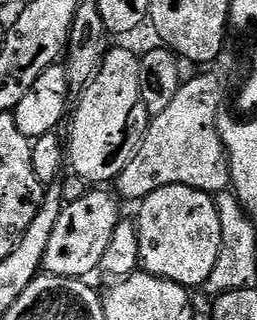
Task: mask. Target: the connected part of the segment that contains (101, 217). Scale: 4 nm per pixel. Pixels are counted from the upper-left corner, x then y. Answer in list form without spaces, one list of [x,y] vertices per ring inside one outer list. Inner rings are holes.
[[[93,188],[86,195],[82,195],[82,199],[65,204],[64,210],[58,215],[58,223],[54,223],[50,243],[46,243],[42,266],[45,274],[88,279],[92,272],[100,269],[102,255],[106,255],[106,247],[110,247],[110,238],[114,235],[114,227],[118,227],[122,220],[121,202],[117,194],[112,191],[107,193],[104,189],[107,188]]]

